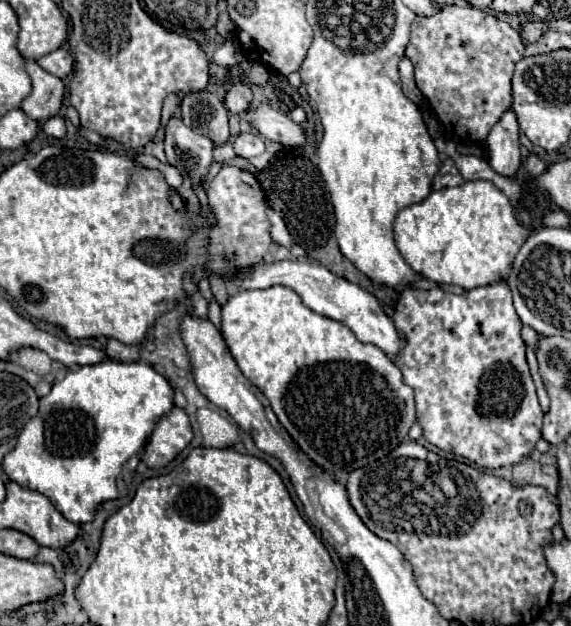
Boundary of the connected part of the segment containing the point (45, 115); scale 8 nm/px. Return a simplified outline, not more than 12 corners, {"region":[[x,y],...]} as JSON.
{"region":[[25,61],[31,95],[21,111],[35,121],[59,113],[65,85],[43,71]]}

